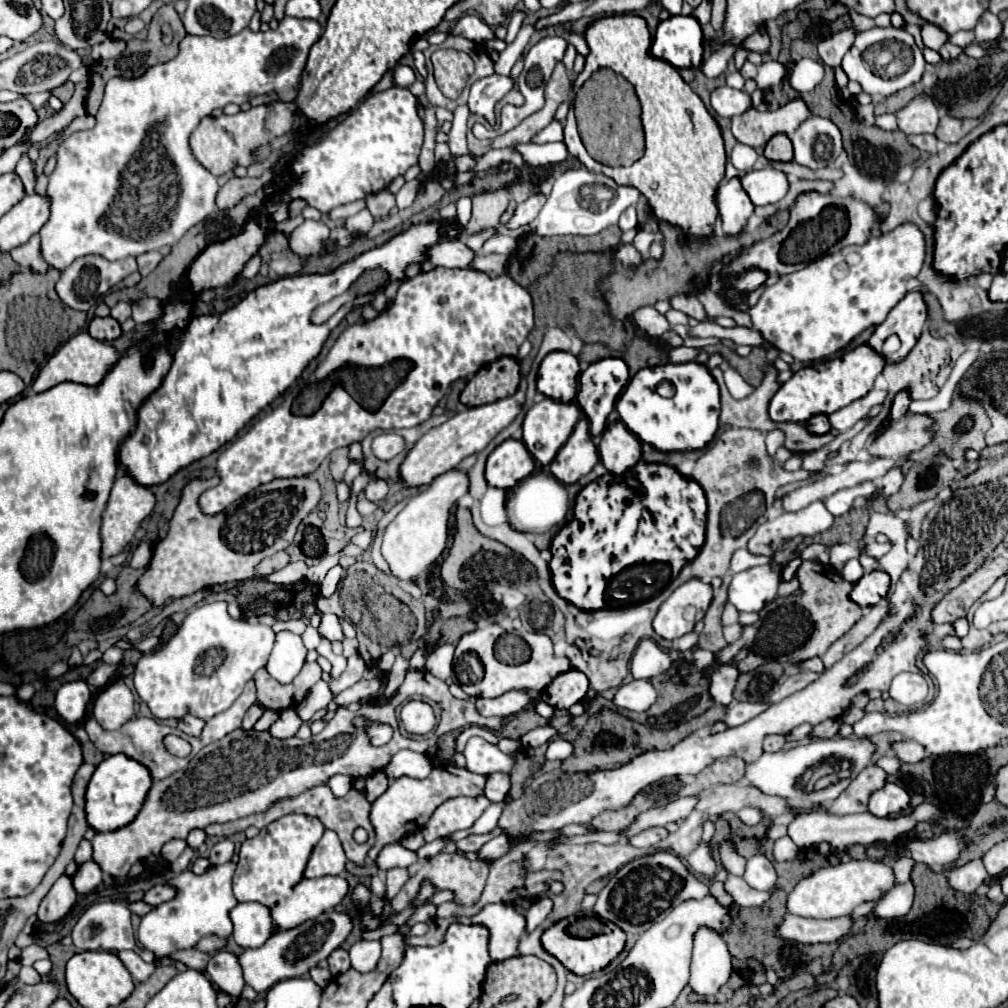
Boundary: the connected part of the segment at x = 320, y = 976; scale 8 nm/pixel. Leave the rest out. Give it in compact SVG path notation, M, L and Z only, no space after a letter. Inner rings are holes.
M312 968L312 970L310 970L310 978L312 978L320 988L326 988L326 984L332 980L332 974L330 974L326 968Z

